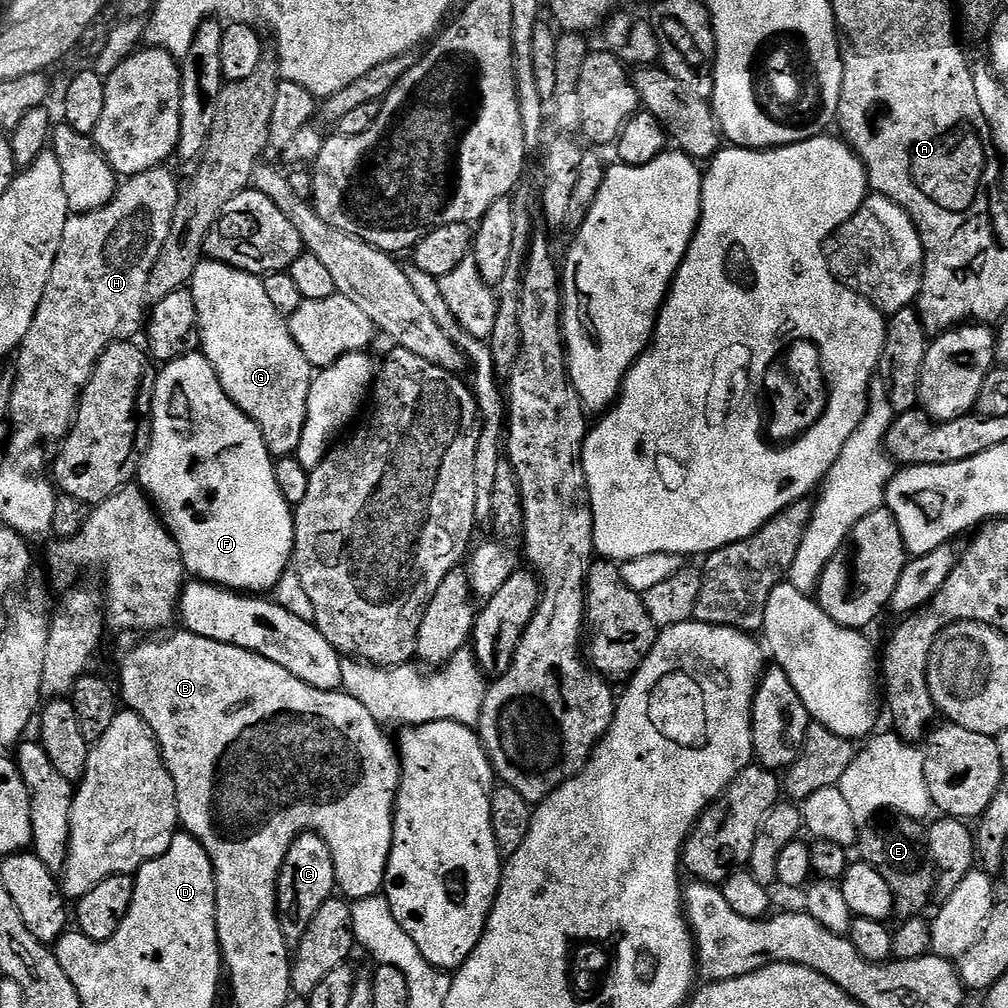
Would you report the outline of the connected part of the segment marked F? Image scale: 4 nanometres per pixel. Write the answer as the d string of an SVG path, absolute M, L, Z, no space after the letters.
M199 351L191 352L188 356L177 360L167 361L161 368L164 369L156 380L156 393L152 396L152 437L148 440L148 449L145 450L144 457L142 452L138 460L139 487L147 492L148 499L152 501L165 528L174 538L182 554L185 573L189 577L245 594L271 593L293 563L296 539L294 538L294 508L293 505L288 504L282 490L279 489L274 457L262 438L262 430L257 426L256 421L252 420L248 413L228 396L214 366Z

